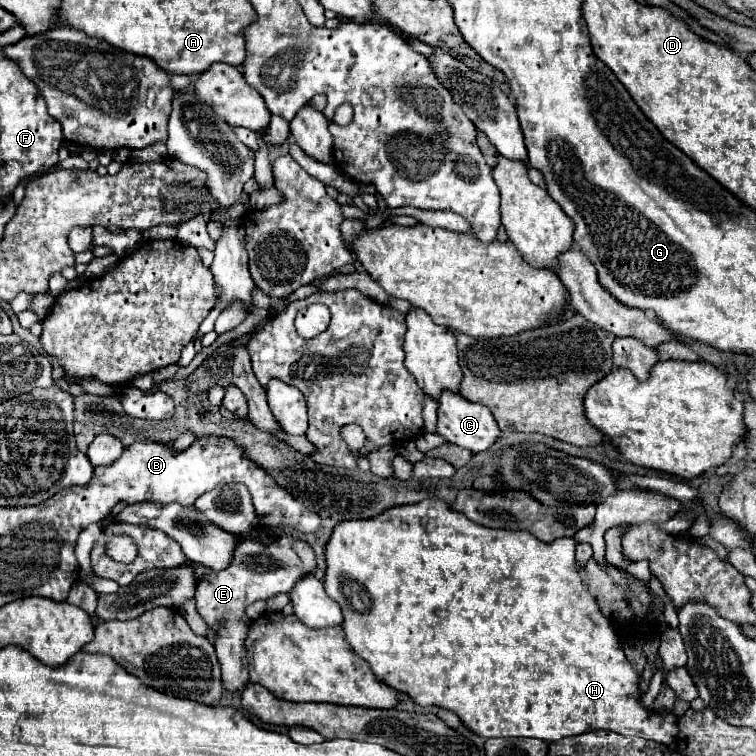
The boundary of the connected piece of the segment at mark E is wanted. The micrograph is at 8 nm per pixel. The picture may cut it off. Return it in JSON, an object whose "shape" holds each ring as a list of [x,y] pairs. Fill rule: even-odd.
{"shape":[[[280,536],[276,542],[264,546],[254,540],[240,540],[232,552],[232,562],[224,570],[210,570],[198,584],[196,610],[204,622],[218,634],[216,654],[222,664],[222,680],[228,690],[242,690],[248,682],[248,656],[246,656],[246,634],[250,618],[246,616],[246,606],[256,600],[268,600],[274,594],[290,592],[298,576],[312,572],[316,568],[314,552],[302,540],[292,536]]]}

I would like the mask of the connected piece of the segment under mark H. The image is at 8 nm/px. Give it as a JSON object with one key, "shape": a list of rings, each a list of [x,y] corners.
{"shape":[[[622,490],[618,496],[612,496],[610,500],[602,502],[598,506],[596,518],[592,524],[588,524],[584,530],[578,531],[572,538],[558,538],[554,542],[542,542],[534,534],[526,530],[496,530],[486,528],[480,524],[474,524],[472,520],[466,520],[462,512],[452,510],[444,500],[440,498],[426,498],[416,504],[402,504],[384,510],[382,514],[366,520],[342,520],[334,526],[332,536],[324,548],[326,556],[326,572],[324,572],[324,590],[326,594],[336,600],[342,608],[342,628],[346,634],[346,642],[358,654],[364,658],[374,676],[382,680],[384,684],[396,688],[398,692],[404,692],[414,698],[414,702],[422,706],[440,706],[448,708],[454,714],[460,716],[466,728],[470,728],[474,734],[482,738],[498,738],[498,736],[528,736],[538,738],[544,742],[556,742],[572,734],[582,734],[590,730],[610,730],[622,736],[640,736],[646,740],[654,740],[660,744],[674,742],[678,734],[678,718],[672,712],[656,712],[646,710],[638,702],[638,682],[640,674],[632,668],[632,664],[626,660],[624,650],[616,638],[616,632],[612,624],[600,614],[600,608],[596,606],[594,596],[586,592],[586,586],[582,580],[578,580],[578,574],[574,570],[574,550],[579,543],[586,542],[593,546],[593,558],[598,564],[606,565],[604,533],[612,526],[626,524],[628,518],[634,518],[634,524],[642,522],[666,522],[674,516],[670,508],[676,508],[678,500],[666,498],[660,492],[654,492],[654,496],[646,496],[646,492],[634,492],[634,490]]]}

